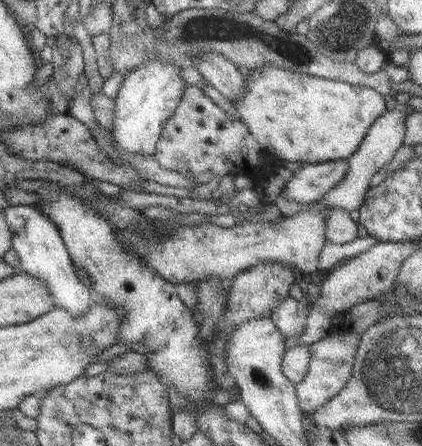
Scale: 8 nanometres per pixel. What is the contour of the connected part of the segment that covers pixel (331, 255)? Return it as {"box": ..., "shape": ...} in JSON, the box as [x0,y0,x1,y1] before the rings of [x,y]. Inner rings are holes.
{"box":[318,235,378,269],"shape":[[[370,235],[365,238],[356,237],[352,242],[344,244],[334,244],[327,240],[319,258],[318,269],[336,268],[339,264],[343,264],[348,259],[353,259],[356,255],[366,252],[372,245],[378,243],[378,238]]]}

